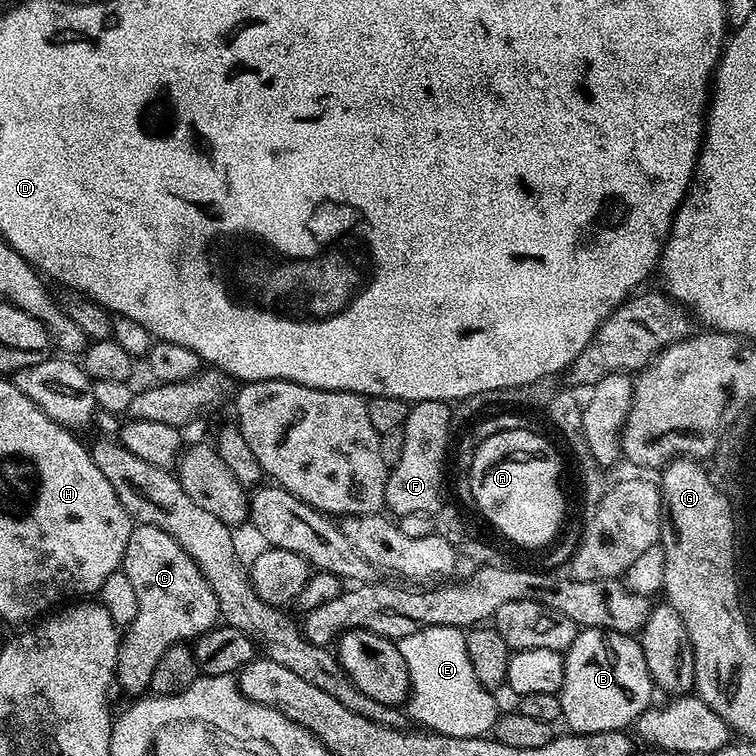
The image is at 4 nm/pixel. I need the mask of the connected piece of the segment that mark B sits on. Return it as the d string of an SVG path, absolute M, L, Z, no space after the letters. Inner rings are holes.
M585 628L577 631L574 642L564 653L564 681L558 693L563 723L568 723L573 733L619 732L635 725L637 718L648 711L653 703L652 692L654 693L652 675L646 666L639 639L635 635L611 632L605 628Z

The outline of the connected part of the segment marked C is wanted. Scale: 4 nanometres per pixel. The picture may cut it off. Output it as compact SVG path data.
M136 524L133 527L122 570L130 578L134 594L138 594L138 614L121 635L114 680L118 688L136 698L149 691L151 675L166 650L212 631L221 614L218 598L214 598L214 590L203 570L170 534L158 530L158 526Z

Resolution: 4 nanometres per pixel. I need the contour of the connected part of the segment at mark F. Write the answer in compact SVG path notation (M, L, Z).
M417 400L409 407L402 429L402 458L391 465L384 495L384 508L393 517L399 518L406 514L432 516L441 508L444 459L448 456L448 435L454 429L452 411L453 405L442 400Z

